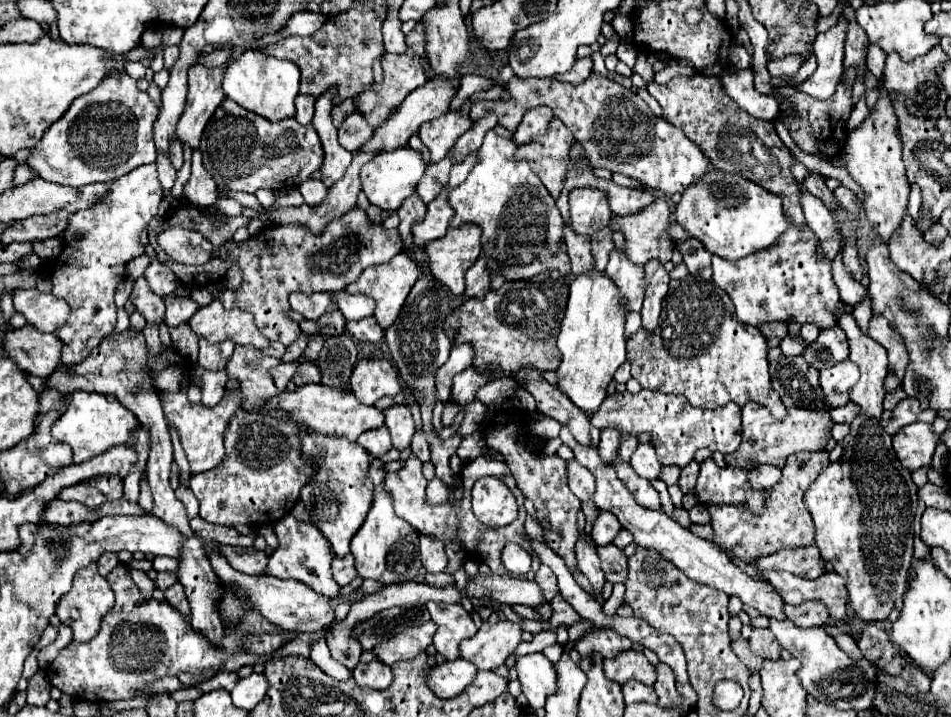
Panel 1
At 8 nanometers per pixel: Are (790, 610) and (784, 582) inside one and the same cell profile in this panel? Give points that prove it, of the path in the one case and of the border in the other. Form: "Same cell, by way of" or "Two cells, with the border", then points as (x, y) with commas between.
Two cells, with the border (785, 604), (798, 606), (810, 601), (822, 602), (826, 606), (829, 615), (828, 625)

